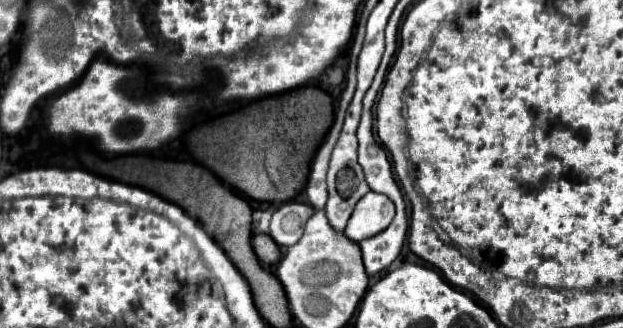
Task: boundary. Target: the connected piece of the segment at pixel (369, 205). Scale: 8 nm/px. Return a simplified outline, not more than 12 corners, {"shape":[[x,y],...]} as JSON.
{"shape":[[369,191],[347,223],[345,237],[361,243],[389,227],[395,205]]}

